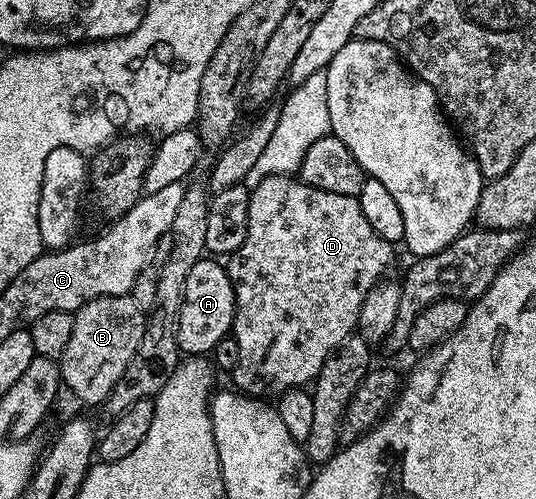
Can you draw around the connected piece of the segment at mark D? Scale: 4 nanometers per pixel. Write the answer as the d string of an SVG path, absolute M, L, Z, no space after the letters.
M288 173L268 175L262 182L255 184L251 188L249 197L249 215L248 224L245 227L245 239L242 241L241 247L230 255L226 263L226 270L236 298L236 316L232 318L231 334L238 341L238 365L234 365L234 369L230 373L230 379L233 383L231 386L237 392L260 397L265 394L263 391L279 393L289 387L304 387L311 384L322 369L323 363L332 357L341 343L357 330L362 301L366 301L366 293L370 293L373 284L381 278L380 273L391 259L392 251L394 251L393 244L379 239L374 233L374 229L370 229L370 221L366 221L366 213L362 213L362 205L357 196L332 193L326 189L312 187L311 184L305 183L302 178L293 177Z

